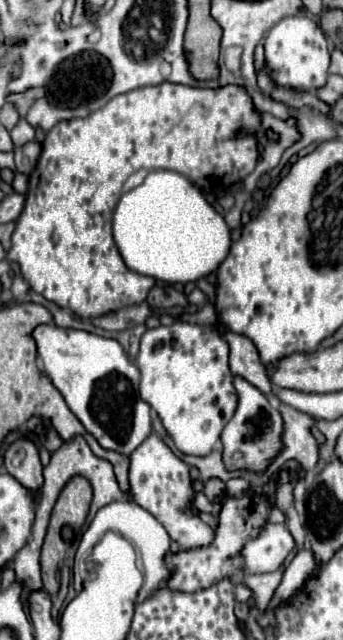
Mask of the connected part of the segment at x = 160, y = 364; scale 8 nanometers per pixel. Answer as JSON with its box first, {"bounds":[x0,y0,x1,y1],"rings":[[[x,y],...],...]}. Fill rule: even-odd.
{"bounds":[137,321,237,455],"rings":[[[179,321],[171,327],[161,325],[145,331],[137,367],[141,371],[139,395],[157,411],[175,447],[185,455],[209,455],[237,409],[237,393],[229,369],[229,345],[219,329]]]}

